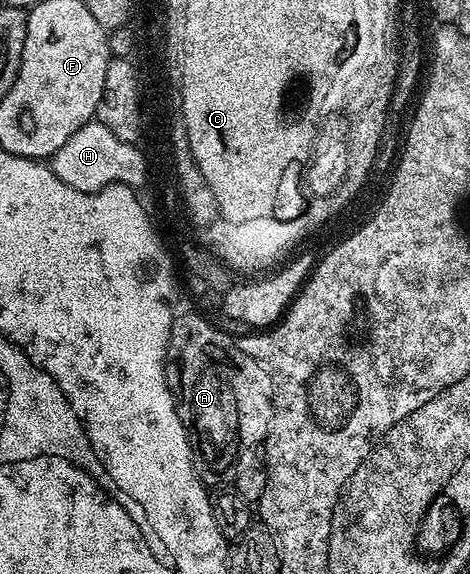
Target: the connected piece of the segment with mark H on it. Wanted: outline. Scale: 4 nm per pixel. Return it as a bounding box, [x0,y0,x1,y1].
[50,120,147,194]

